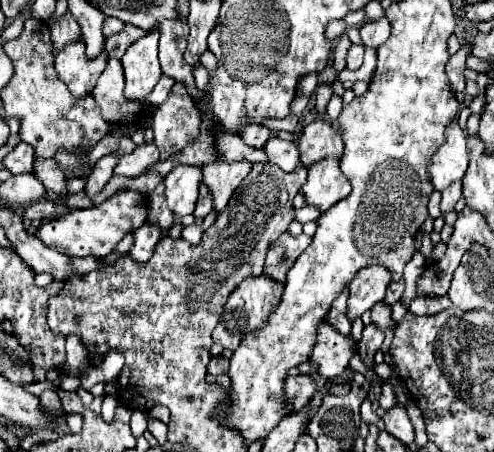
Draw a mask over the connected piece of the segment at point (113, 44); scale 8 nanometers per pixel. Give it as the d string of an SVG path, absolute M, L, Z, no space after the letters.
M125 26L123 32L119 32L119 34L107 38L107 44L105 44L107 56L111 56L111 58L121 58L121 56L125 54L125 50L127 50L137 38L141 38L141 36L145 36L145 34L147 34L145 30L139 30L139 28L135 28L135 26Z

